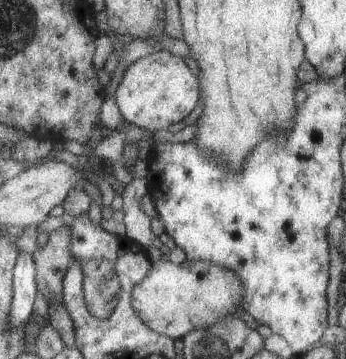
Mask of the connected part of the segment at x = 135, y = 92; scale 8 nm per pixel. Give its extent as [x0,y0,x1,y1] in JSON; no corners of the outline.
[115,51,200,133]

